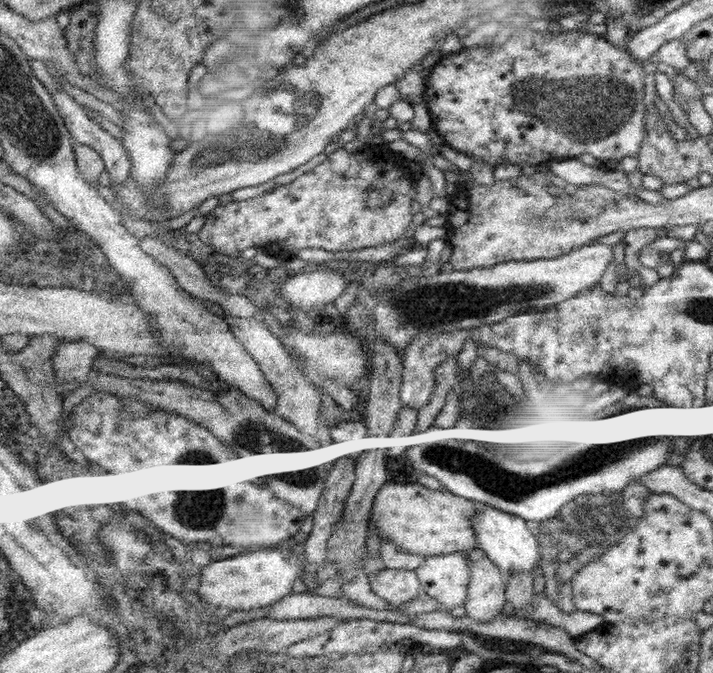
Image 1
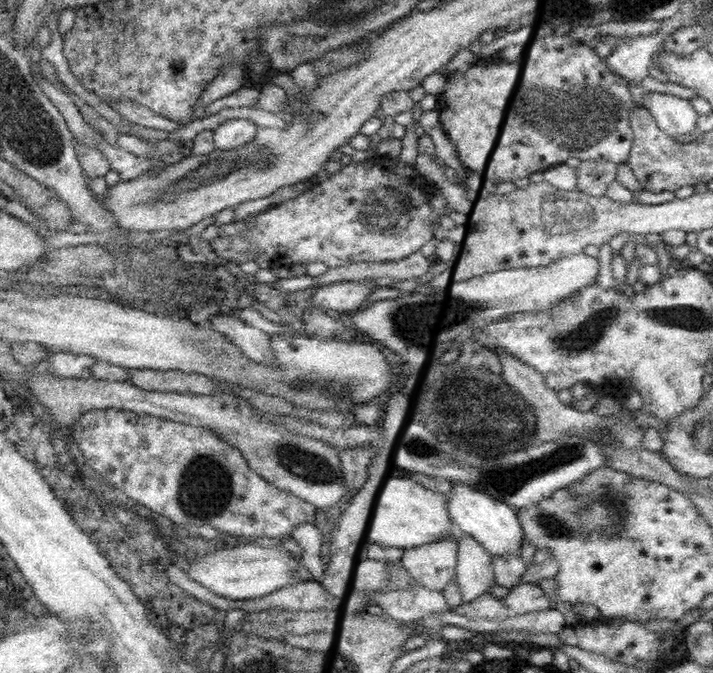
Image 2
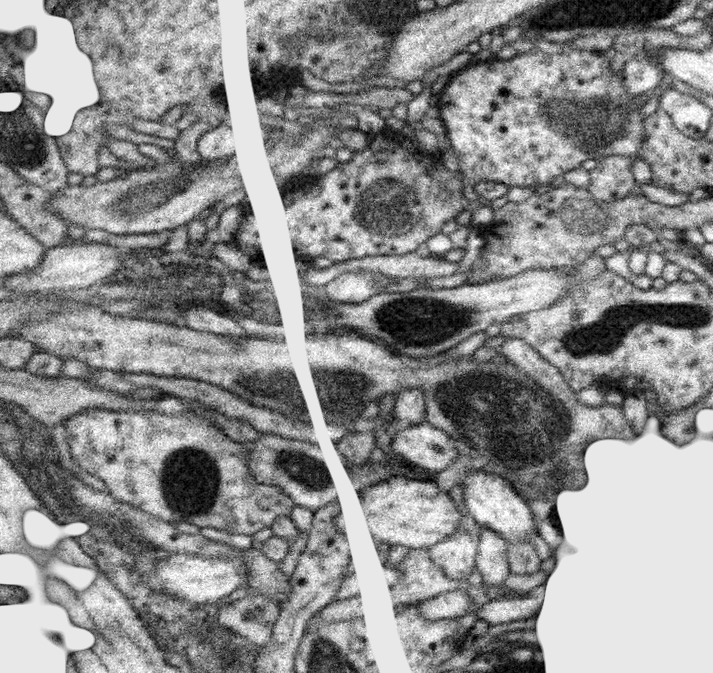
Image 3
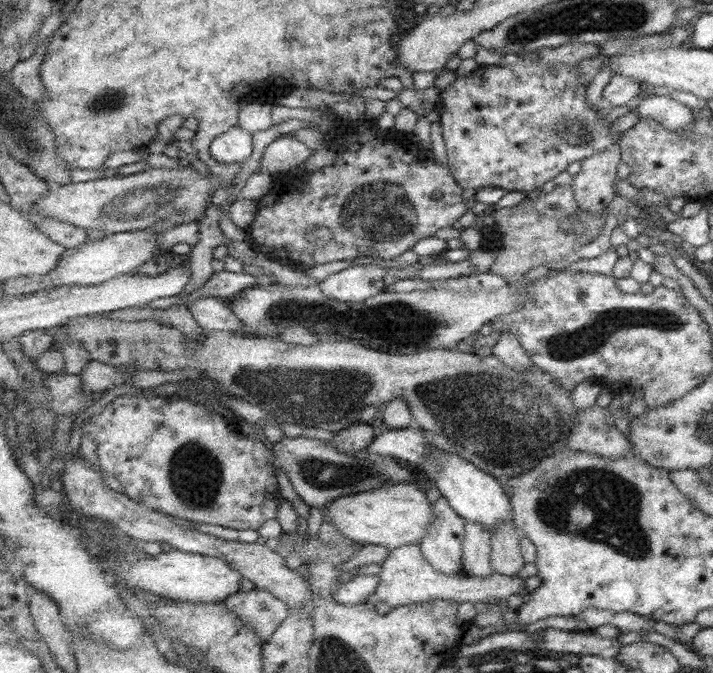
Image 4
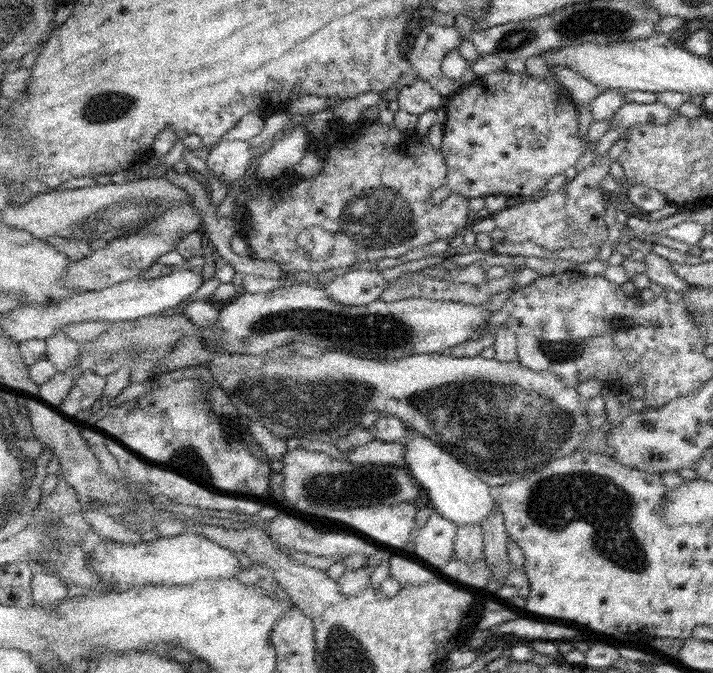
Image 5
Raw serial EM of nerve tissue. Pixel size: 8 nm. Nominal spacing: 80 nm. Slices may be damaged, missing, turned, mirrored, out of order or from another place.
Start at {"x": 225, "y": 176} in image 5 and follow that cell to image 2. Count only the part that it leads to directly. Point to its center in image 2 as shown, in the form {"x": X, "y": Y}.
{"x": 233, "y": 134}

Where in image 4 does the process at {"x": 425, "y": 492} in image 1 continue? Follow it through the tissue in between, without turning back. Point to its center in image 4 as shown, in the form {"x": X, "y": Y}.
{"x": 399, "y": 517}

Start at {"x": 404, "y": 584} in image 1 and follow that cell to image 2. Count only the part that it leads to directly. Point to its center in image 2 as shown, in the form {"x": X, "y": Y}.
{"x": 368, "y": 575}

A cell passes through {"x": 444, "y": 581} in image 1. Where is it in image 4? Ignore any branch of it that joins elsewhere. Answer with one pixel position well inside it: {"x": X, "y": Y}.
{"x": 443, "y": 546}

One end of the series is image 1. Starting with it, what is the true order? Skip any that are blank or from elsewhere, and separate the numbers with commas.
1, 2, 3, 4, 5

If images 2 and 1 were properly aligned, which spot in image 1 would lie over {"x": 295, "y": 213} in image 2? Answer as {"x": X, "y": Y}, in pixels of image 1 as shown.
{"x": 287, "y": 199}

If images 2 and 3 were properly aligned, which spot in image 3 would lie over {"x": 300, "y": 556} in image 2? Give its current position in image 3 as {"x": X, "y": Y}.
{"x": 279, "y": 555}

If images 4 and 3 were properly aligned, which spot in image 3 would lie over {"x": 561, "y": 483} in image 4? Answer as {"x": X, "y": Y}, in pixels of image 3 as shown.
{"x": 571, "y": 481}

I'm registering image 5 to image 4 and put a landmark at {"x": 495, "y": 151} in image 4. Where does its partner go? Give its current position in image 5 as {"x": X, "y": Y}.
{"x": 494, "y": 154}

